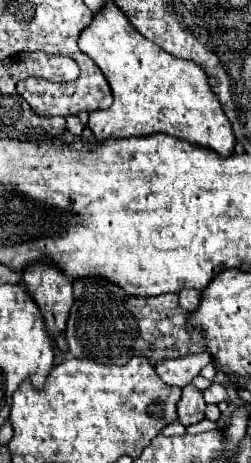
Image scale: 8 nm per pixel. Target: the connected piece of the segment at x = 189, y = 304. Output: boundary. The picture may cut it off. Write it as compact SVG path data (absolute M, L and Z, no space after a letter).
M183 289L179 293L179 305L185 309L185 311L195 311L199 307L199 299L201 299L201 293L197 289Z

